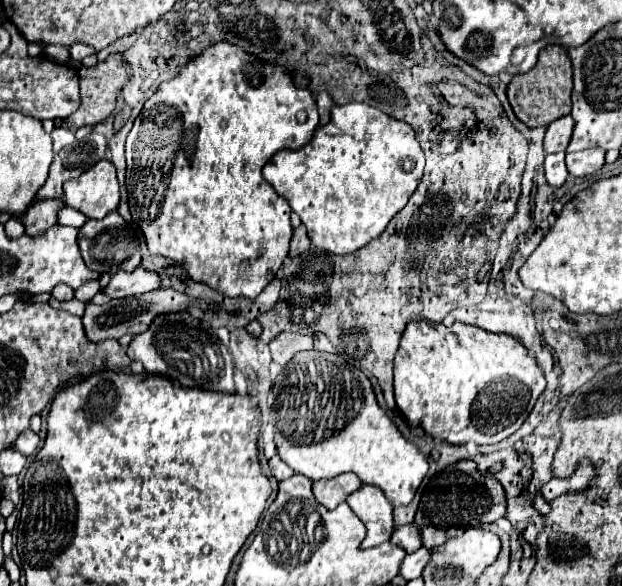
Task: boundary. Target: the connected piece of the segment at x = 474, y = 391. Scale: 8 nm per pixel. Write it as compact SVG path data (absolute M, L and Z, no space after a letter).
M411 321L407 325L407 329L403 331L401 345L399 345L399 351L395 355L395 401L397 401L397 409L401 411L401 415L407 419L407 423L411 427L421 427L433 439L443 439L443 441L447 441L451 445L463 445L463 443L469 443L469 441L473 441L475 445L495 445L495 443L507 439L529 417L529 413L531 413L537 397L543 393L543 389L545 389L545 375L543 375L543 371L539 369L535 357L531 357L529 351L515 337L505 335L505 333L489 333L489 331L483 331L479 327L465 325L465 323L453 323L451 327L445 327L443 323Z

